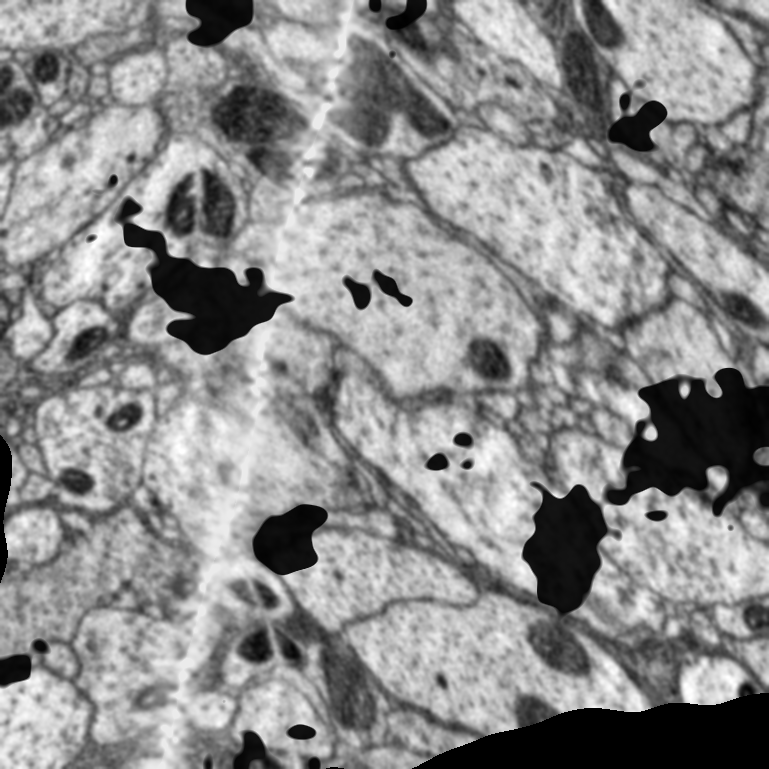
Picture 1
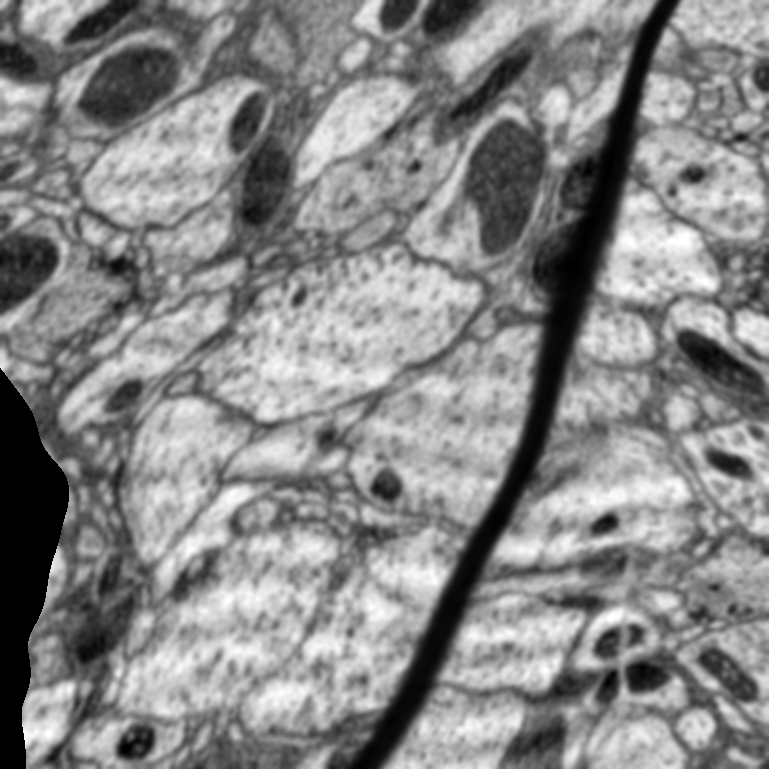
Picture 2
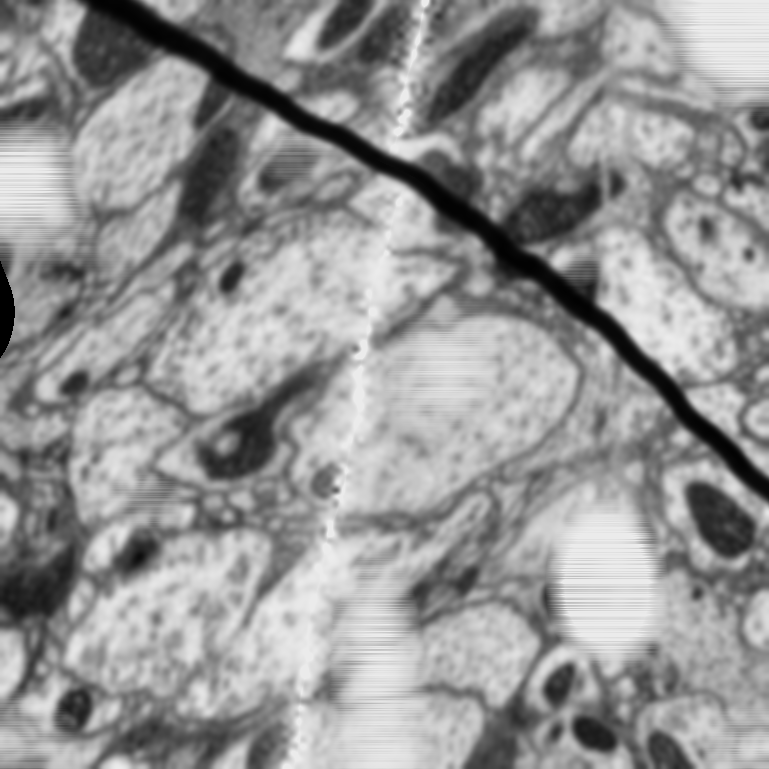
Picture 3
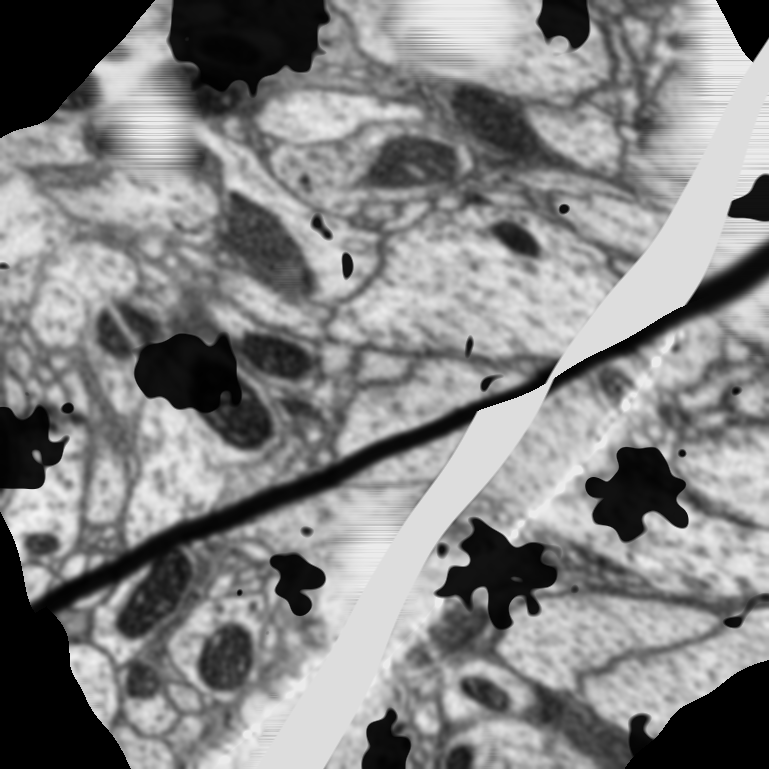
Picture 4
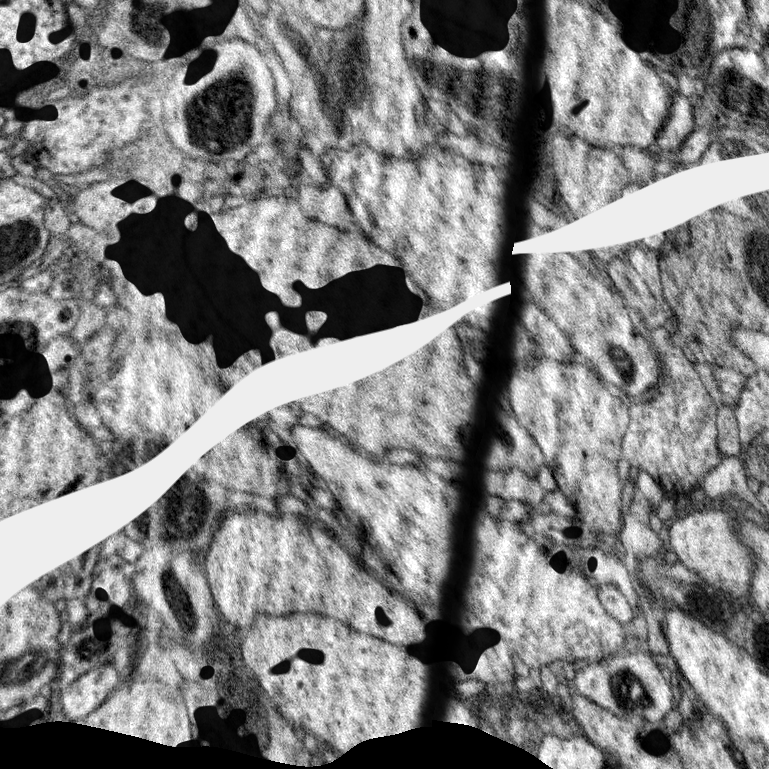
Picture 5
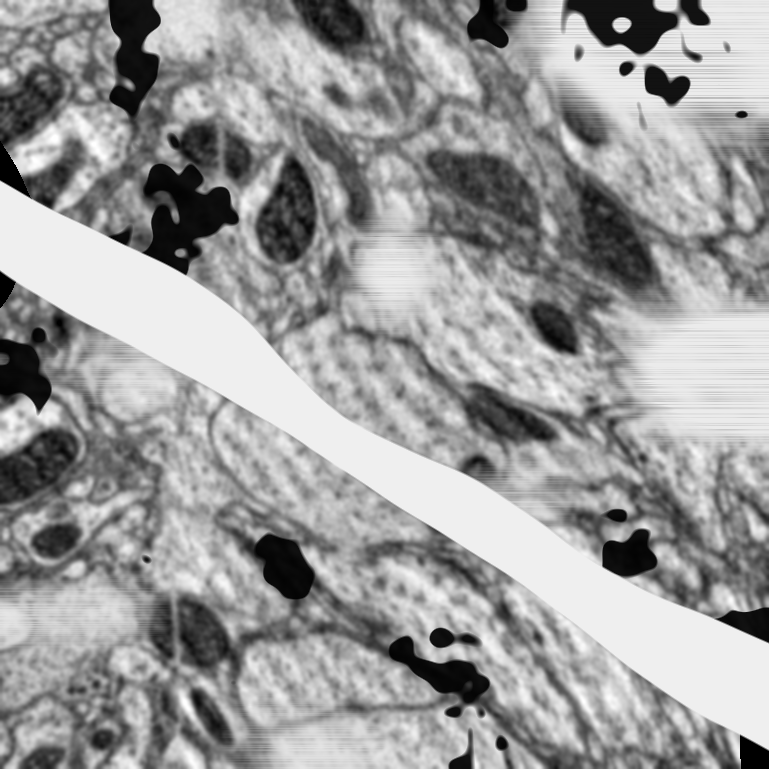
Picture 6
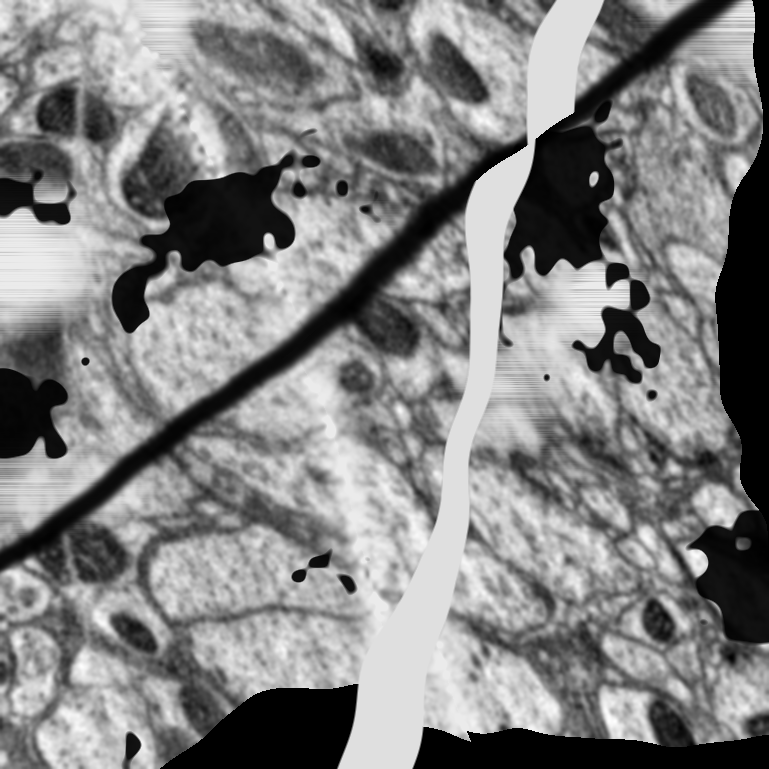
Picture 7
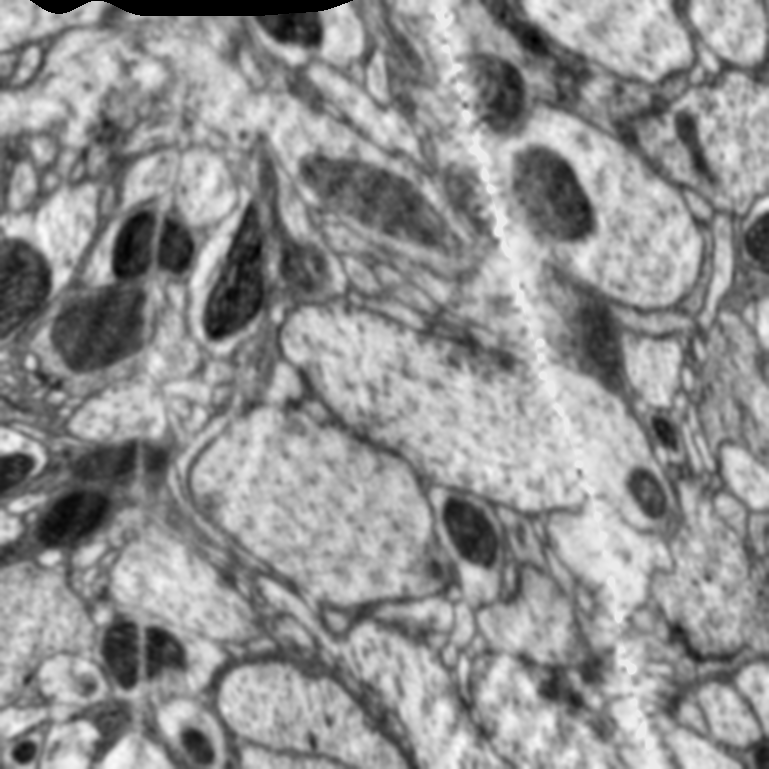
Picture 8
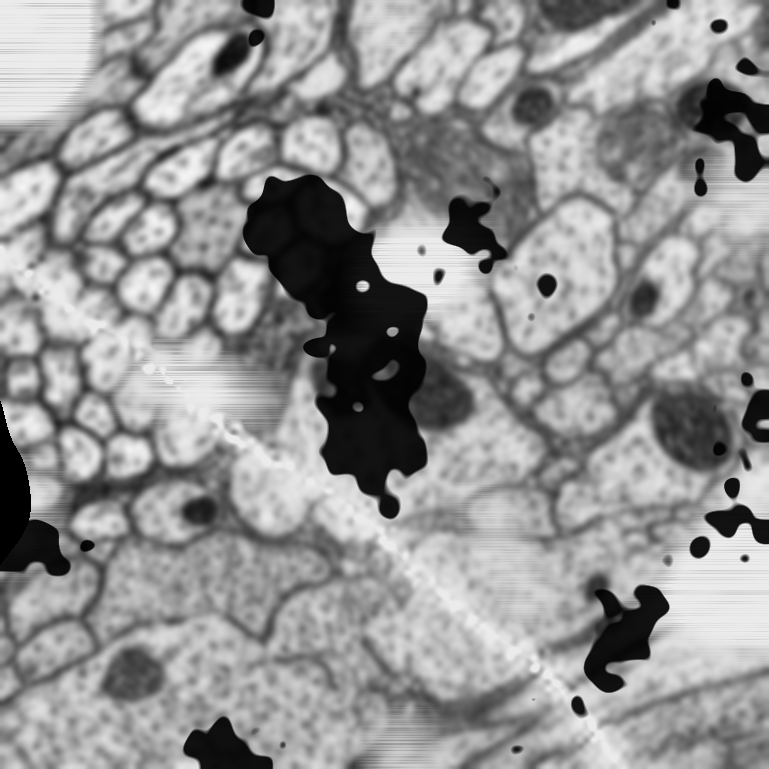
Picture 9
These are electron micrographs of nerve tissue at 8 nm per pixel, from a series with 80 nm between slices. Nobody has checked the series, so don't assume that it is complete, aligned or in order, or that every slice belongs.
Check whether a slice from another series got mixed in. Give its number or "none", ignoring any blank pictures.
9

